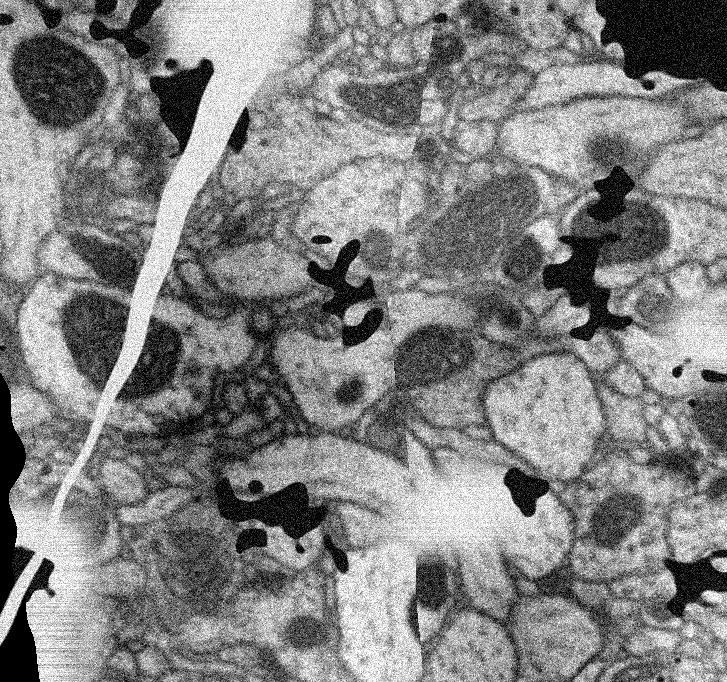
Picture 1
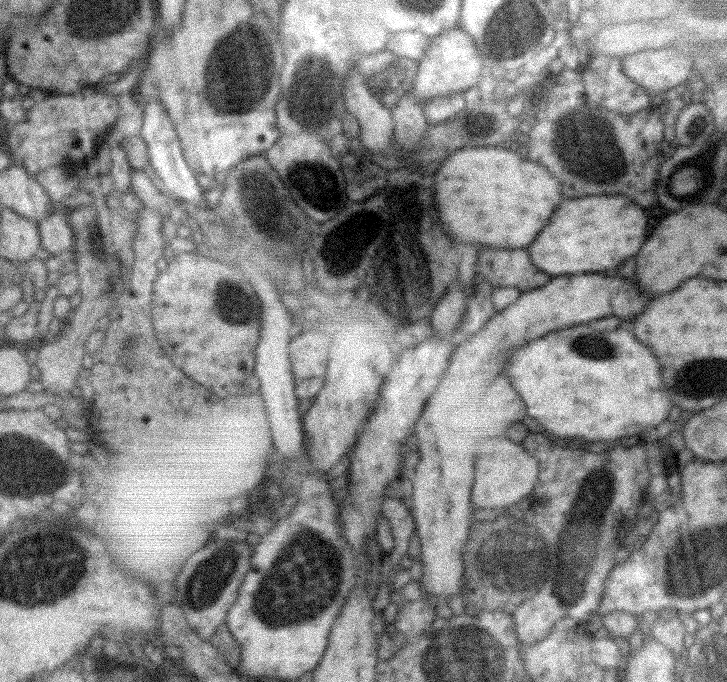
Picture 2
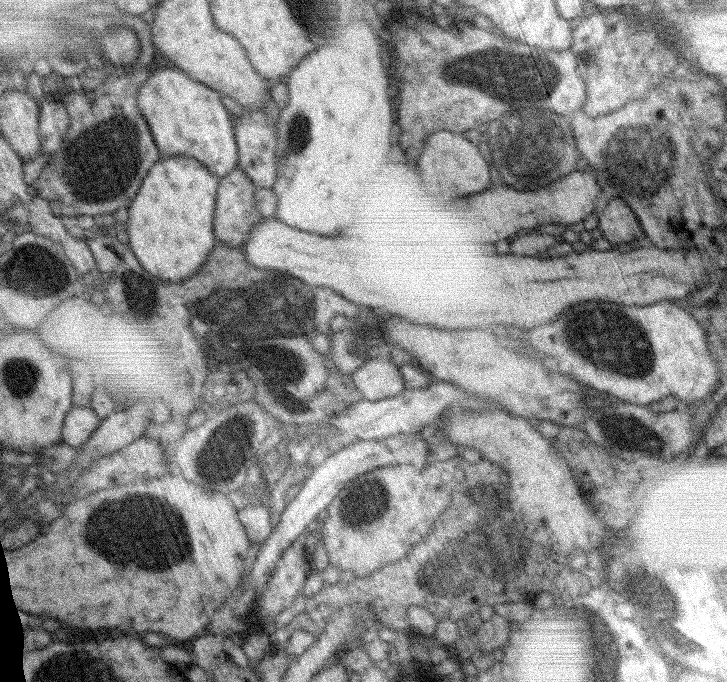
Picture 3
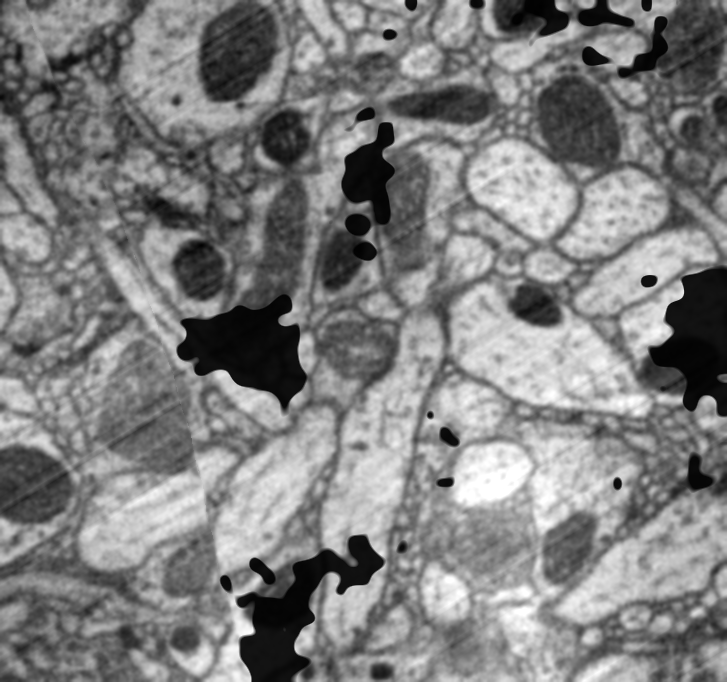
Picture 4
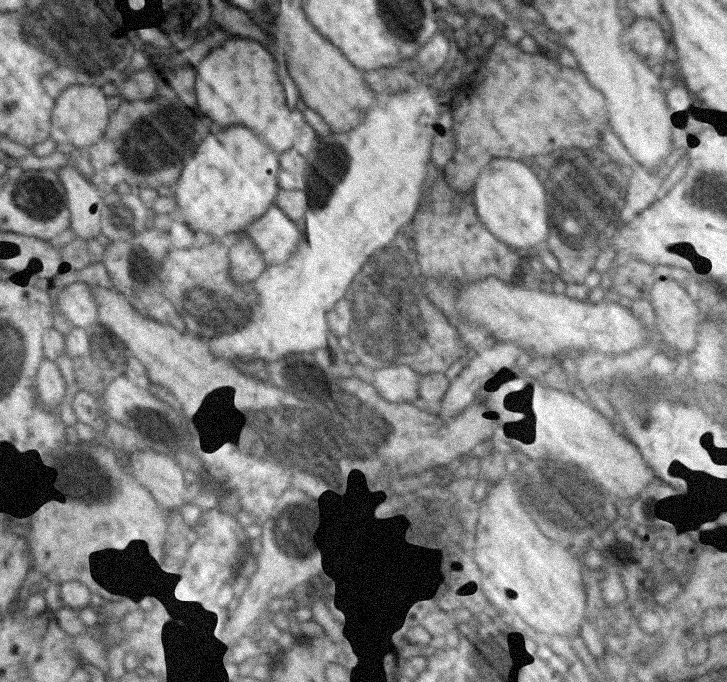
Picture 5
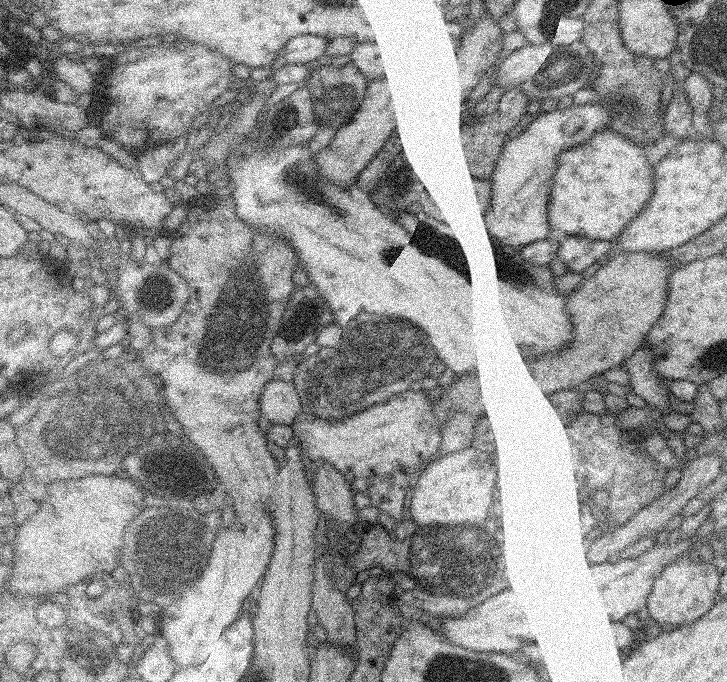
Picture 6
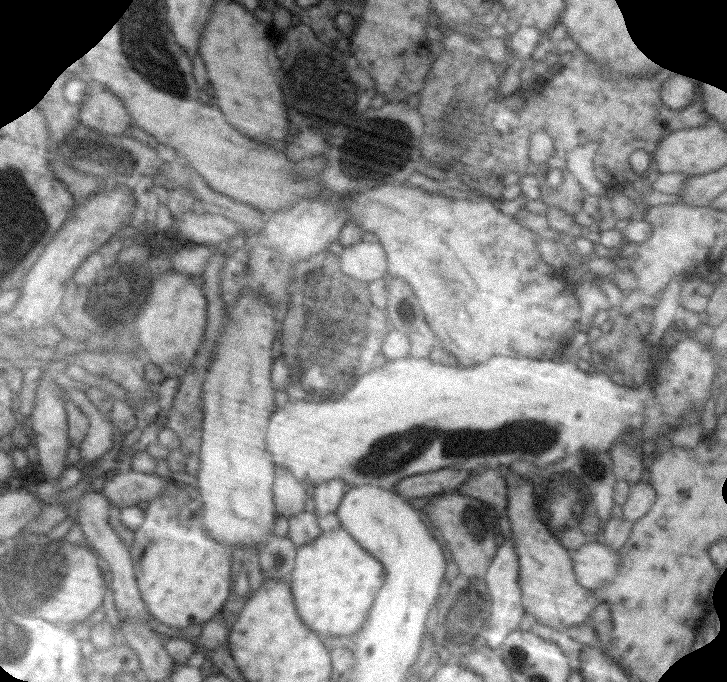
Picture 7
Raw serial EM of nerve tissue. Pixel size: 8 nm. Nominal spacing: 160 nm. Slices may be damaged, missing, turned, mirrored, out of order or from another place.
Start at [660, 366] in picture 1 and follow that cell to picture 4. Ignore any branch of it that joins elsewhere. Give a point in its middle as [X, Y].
[459, 19]

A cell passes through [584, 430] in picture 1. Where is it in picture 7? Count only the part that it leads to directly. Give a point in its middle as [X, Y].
[334, 581]

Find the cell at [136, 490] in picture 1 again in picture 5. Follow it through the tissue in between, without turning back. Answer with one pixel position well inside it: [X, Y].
[678, 315]

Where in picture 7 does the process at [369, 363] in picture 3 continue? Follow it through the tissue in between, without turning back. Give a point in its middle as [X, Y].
[363, 262]

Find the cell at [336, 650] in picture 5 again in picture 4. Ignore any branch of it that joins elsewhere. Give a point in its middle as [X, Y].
[46, 312]

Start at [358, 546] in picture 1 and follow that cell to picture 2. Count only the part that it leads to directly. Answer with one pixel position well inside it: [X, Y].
[503, 405]

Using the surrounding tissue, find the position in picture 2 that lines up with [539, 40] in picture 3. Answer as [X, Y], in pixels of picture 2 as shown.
[604, 592]

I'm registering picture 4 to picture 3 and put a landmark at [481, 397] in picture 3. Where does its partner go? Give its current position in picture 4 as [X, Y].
[265, 443]

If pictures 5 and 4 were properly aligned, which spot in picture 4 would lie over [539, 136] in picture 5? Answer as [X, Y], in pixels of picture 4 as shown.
[547, 504]

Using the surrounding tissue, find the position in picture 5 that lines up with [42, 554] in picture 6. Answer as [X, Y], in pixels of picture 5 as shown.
[557, 620]

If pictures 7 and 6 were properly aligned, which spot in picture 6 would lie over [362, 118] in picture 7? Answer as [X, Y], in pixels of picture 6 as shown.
[160, 502]

